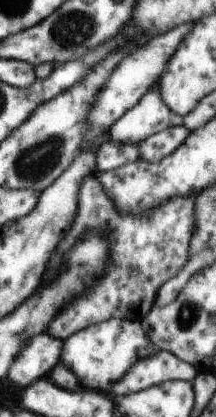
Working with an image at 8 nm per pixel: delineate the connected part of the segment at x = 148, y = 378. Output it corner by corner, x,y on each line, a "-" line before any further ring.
157,350
156,354
150,354
138,360
128,370
124,380
118,380
118,384
112,384
110,391
115,396
138,392
171,380
192,383
197,373
196,367
178,358
175,354

